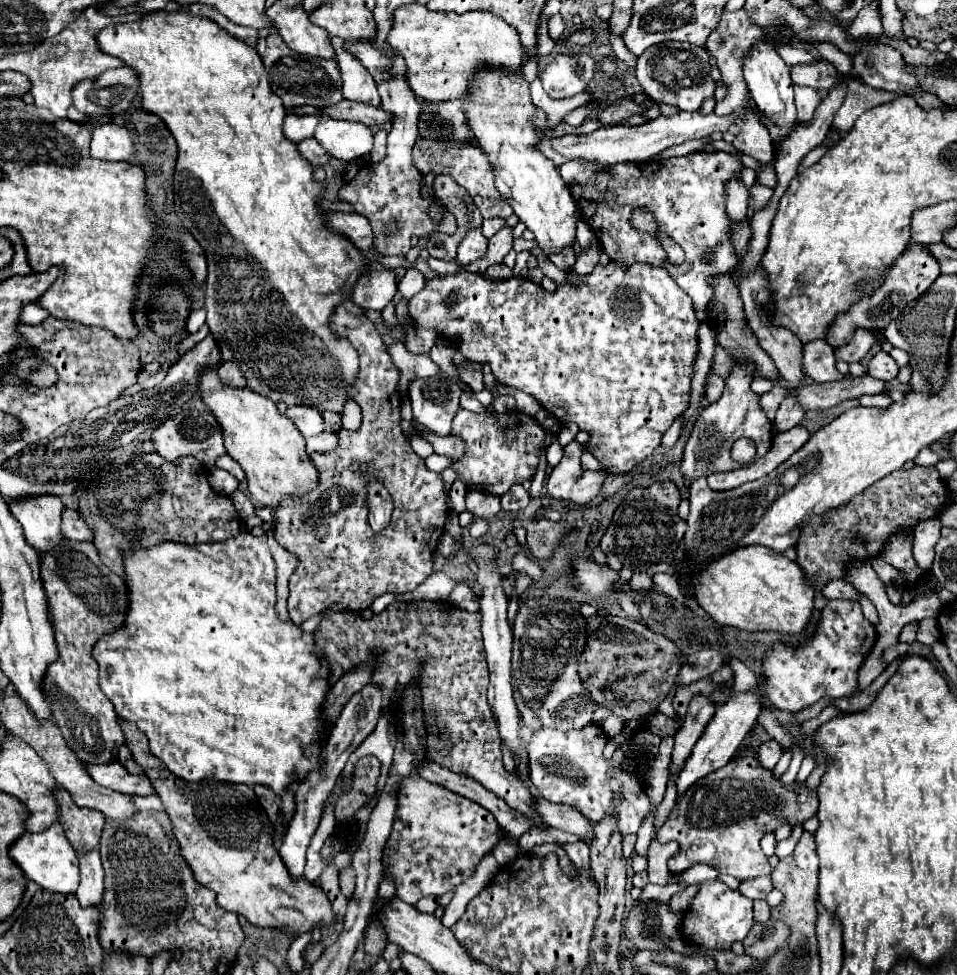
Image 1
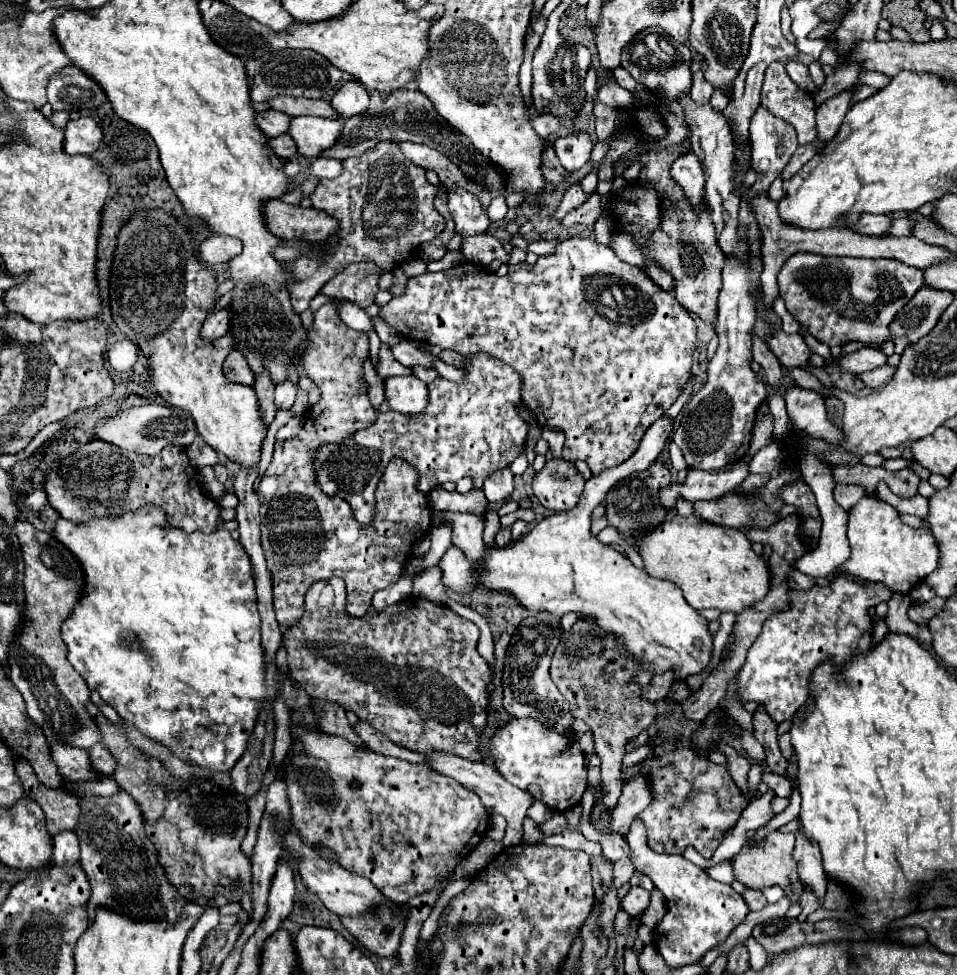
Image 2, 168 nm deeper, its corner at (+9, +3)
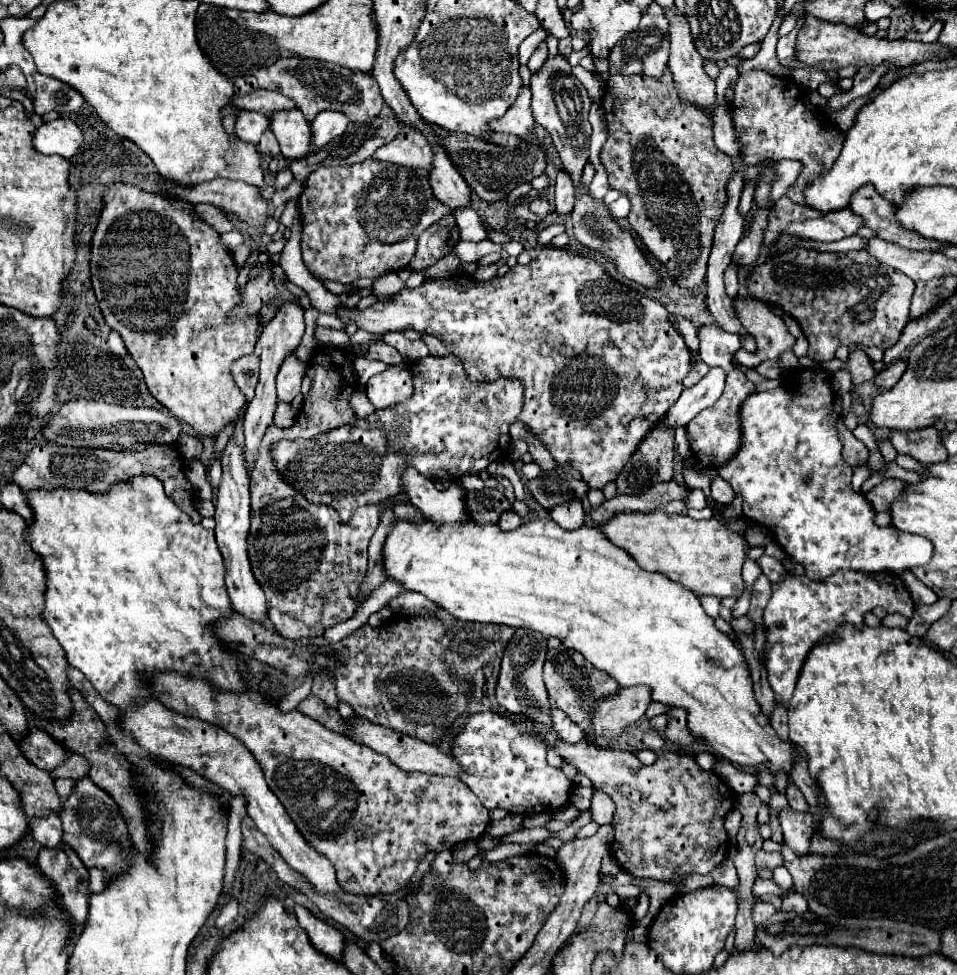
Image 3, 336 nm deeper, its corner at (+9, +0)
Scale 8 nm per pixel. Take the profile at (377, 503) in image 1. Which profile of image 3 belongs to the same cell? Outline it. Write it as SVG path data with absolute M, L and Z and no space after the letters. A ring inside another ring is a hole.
M456 355L446 357L424 357L420 361L412 361L410 365L414 377L414 395L408 403L400 403L396 407L388 407L372 413L366 419L358 419L356 425L344 425L334 431L322 433L316 439L294 439L280 441L272 447L272 457L280 467L284 479L288 479L304 497L312 503L324 503L338 511L338 515L348 521L354 511L362 505L380 503L392 495L404 493L402 475L408 467L414 467L420 475L430 481L460 481L464 475L488 469L490 463L504 459L510 449L510 425L516 421L522 411L524 383L520 379L500 377L492 383L472 381L466 375L464 365Z

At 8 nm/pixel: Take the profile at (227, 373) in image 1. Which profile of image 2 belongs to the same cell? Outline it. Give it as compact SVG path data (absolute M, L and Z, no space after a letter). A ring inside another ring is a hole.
M234 350L226 356L224 374L230 382L238 382L238 384L246 384L246 386L252 386L256 380L252 368L248 366L248 362L244 360L244 356L238 350Z

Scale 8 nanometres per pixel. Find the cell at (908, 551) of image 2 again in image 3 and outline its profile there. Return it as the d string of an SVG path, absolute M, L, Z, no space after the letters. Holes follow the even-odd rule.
M818 367L814 369L804 369L798 373L798 393L796 397L790 397L784 389L778 389L778 391L766 391L766 393L756 393L756 395L750 395L744 403L742 403L742 409L740 409L740 417L742 417L742 447L740 451L736 453L736 459L732 459L732 463L726 463L724 467L718 467L718 475L722 479L726 479L732 489L736 493L740 493L744 497L744 515L754 519L754 521L760 521L764 523L768 529L772 529L772 533L776 535L776 541L782 545L782 549L794 559L798 561L804 569L806 569L806 575L812 579L812 581L824 581L828 579L830 575L834 575L836 571L844 571L844 569L850 569L850 571L860 571L860 573L894 573L894 575L904 575L906 571L912 571L914 567L922 567L922 565L928 565L932 561L932 553L934 553L934 547L932 543L926 539L926 537L920 537L920 535L914 535L914 533L906 533L906 531L900 531L896 527L878 527L876 525L876 511L872 509L872 503L868 499L864 499L862 493L856 493L852 487L850 487L850 477L852 477L852 467L848 467L844 461L842 461L842 443L836 435L836 413L832 409L832 401L834 401L834 391L830 387L830 375Z

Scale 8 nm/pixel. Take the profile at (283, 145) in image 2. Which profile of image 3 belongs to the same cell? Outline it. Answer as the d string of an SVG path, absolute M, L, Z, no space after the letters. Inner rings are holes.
M266 131L262 135L262 139L258 143L258 149L260 149L262 155L270 155L270 157L278 157L280 155L280 145L278 145L278 141L276 141L272 131Z

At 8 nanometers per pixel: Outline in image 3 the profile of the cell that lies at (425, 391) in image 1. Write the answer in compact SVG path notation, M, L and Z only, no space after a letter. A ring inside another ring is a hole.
M392 365L384 373L370 377L366 383L366 395L376 409L394 407L412 397L414 383L406 365Z

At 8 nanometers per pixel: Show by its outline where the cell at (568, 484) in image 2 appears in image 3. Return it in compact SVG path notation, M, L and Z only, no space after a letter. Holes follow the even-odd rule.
M578 497L568 501L568 503L556 505L550 511L550 515L564 529L576 529L576 527L580 527L584 523L584 509L582 509L582 503L580 503Z

